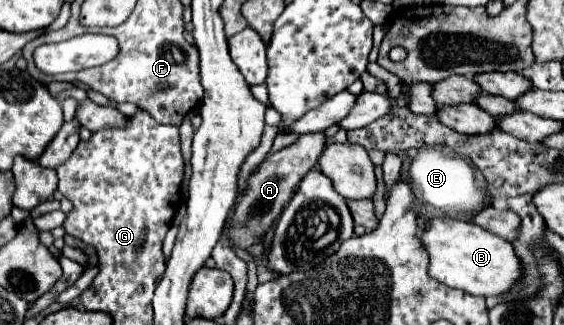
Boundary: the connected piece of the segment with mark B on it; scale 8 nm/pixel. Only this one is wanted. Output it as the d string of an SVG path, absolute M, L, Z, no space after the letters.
M449 217L433 219L423 231L421 241L429 251L429 275L453 289L461 289L475 297L499 297L519 289L523 267L513 245L475 223Z

